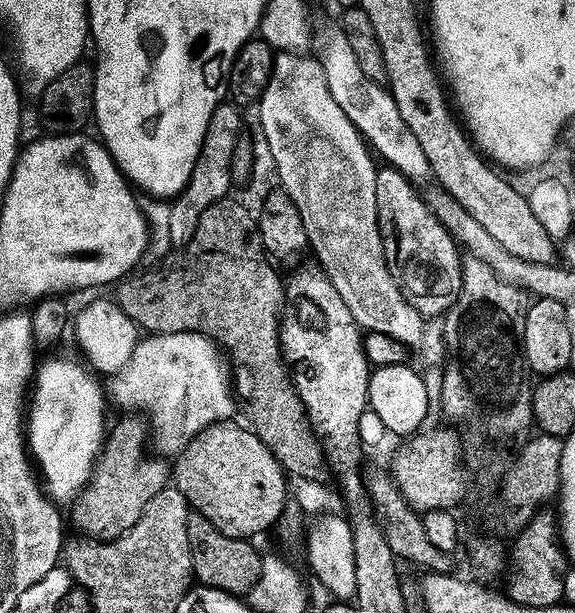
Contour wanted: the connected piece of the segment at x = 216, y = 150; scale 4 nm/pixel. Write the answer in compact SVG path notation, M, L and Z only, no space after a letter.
M219 104L208 120L208 128L204 132L204 140L200 152L196 156L196 164L192 168L186 186L170 202L171 215L169 217L169 235L171 247L184 248L192 240L196 224L200 224L200 215L204 208L212 203L225 199L232 185L231 168L236 157L234 148L238 144L238 137L242 134L243 111L234 104Z

